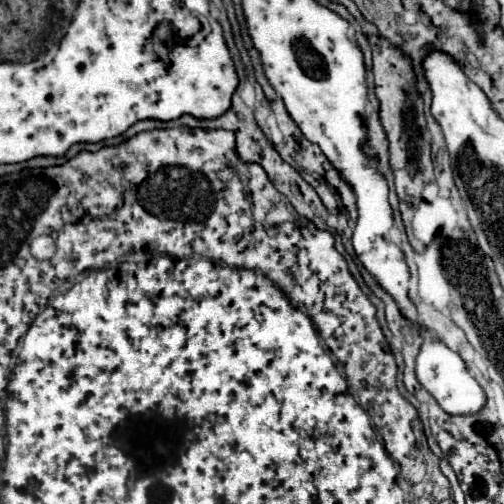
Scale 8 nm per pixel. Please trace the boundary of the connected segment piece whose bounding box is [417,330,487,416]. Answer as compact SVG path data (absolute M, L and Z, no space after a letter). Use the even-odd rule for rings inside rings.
M423 330L421 336L423 344L417 356L417 380L421 382L421 386L439 402L439 406L447 414L451 416L477 414L487 404L487 396L485 390L479 386L479 382L467 370L463 358L457 352L449 350L441 340L437 340L431 330Z

